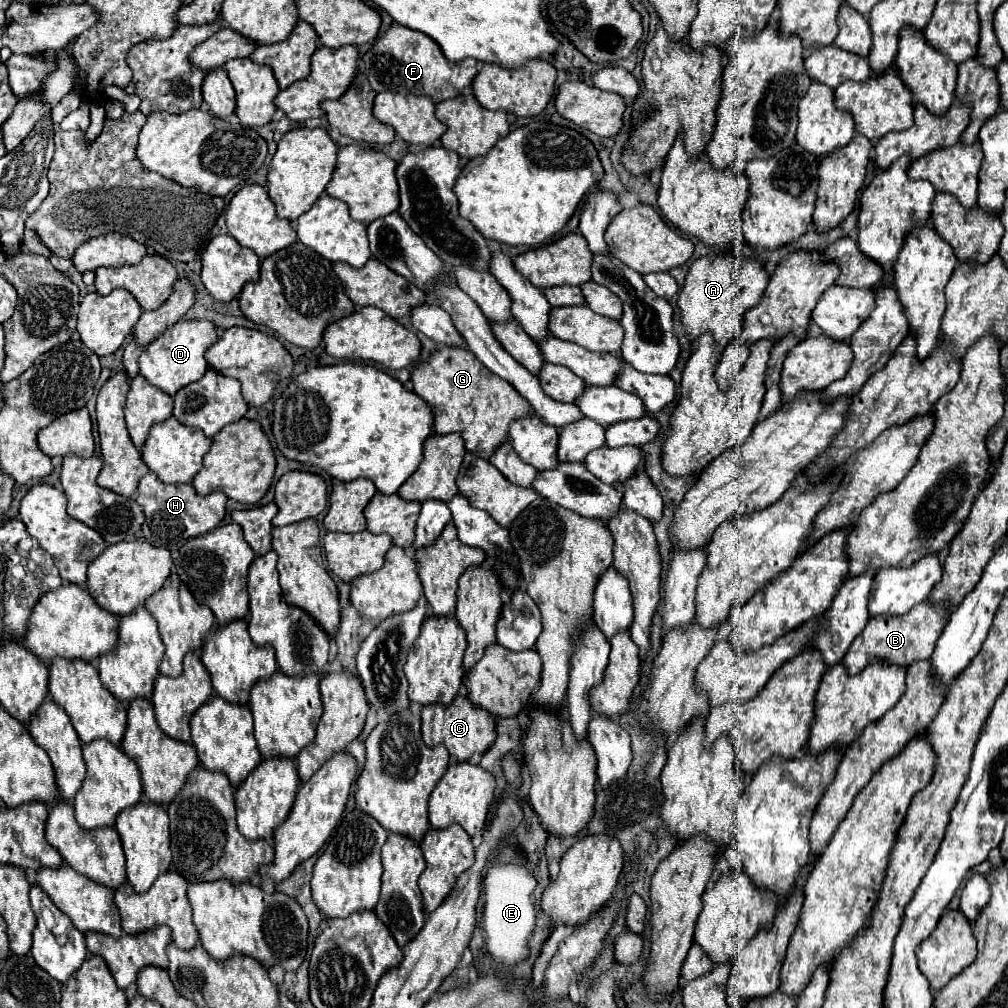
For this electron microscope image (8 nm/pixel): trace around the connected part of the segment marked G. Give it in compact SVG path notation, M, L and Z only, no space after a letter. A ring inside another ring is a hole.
M466 347L436 349L428 361L420 361L410 377L414 393L428 403L434 413L434 431L438 435L460 431L466 451L490 459L494 447L508 439L508 425L530 413L530 403L502 377L486 371Z

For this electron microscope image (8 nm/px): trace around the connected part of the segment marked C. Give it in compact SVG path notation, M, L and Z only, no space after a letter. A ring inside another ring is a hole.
M456 697L450 705L426 705L422 709L422 739L428 747L444 745L456 761L468 761L494 745L496 723L488 711L474 707L466 697Z

